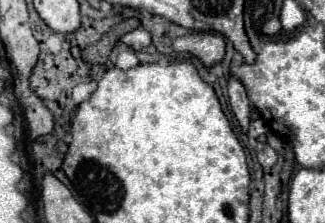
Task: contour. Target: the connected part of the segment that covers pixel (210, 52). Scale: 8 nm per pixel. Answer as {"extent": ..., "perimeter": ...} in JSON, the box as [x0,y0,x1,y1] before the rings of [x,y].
{"extent":[172,32,224,66],"perimeter":[[[192,32],[172,42],[176,52],[188,52],[202,60],[204,66],[212,66],[224,58],[224,38],[216,32]]]}

